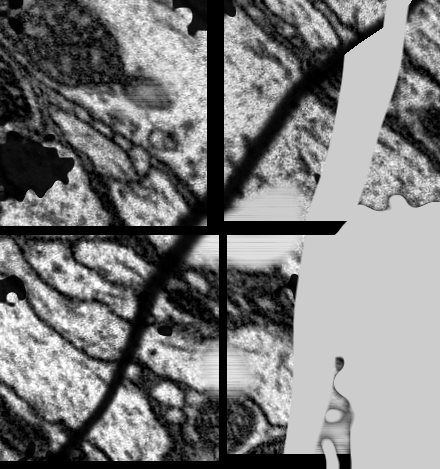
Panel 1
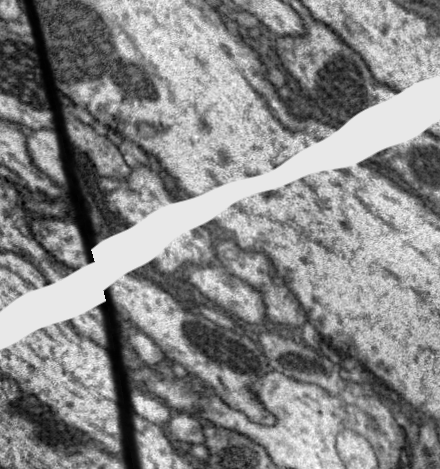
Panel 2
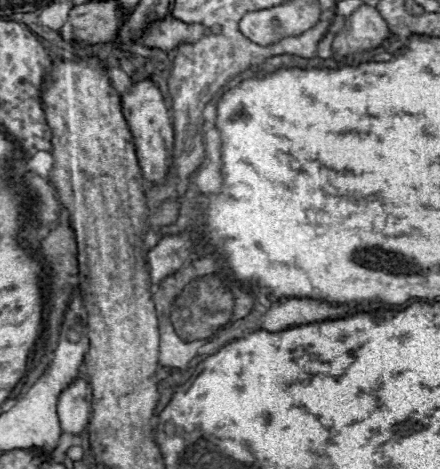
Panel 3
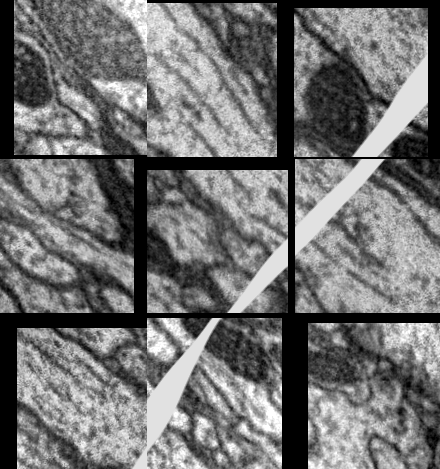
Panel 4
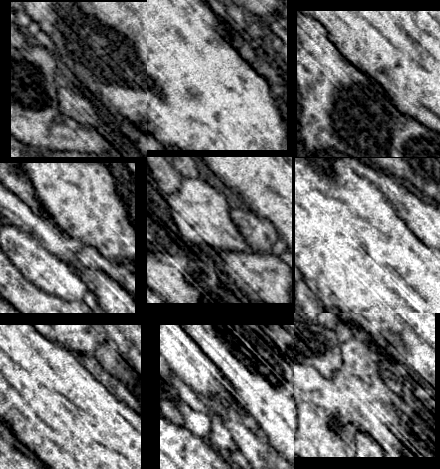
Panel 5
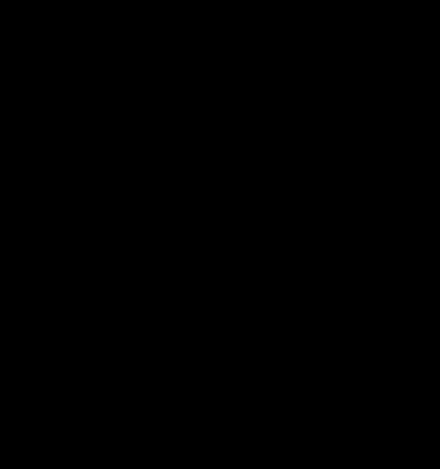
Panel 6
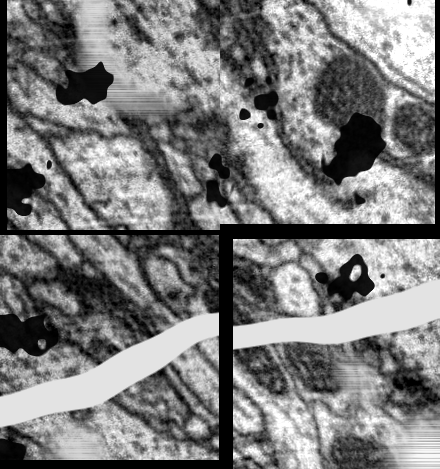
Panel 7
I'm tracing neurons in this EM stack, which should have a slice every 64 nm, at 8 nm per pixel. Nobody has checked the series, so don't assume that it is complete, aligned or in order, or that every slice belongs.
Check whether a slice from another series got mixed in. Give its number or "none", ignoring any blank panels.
3

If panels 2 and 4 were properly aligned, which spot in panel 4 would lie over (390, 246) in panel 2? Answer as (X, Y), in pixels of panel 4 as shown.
(394, 238)

